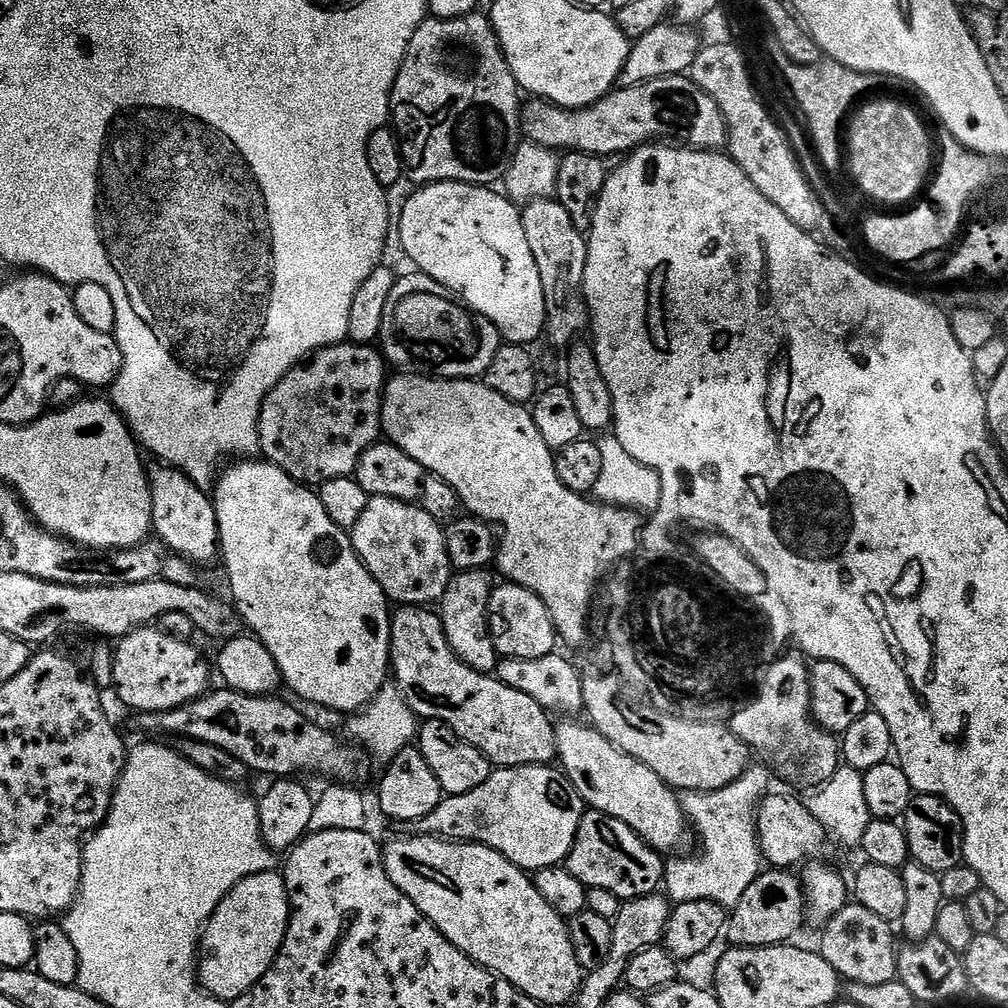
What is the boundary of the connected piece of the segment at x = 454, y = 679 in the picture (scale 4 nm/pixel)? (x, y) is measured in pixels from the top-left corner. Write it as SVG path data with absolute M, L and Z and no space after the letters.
M400 606L391 613L390 672L396 676L395 691L399 692L417 717L424 720L441 720L458 738L474 746L496 768L517 768L535 764L551 765L557 759L556 732L549 713L530 694L506 686L495 675L476 672L452 652L444 637L440 617L435 611L420 606Z

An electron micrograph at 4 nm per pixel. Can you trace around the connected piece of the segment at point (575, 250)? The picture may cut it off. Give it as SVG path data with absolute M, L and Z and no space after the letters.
M555 199L529 200L523 205L520 217L522 230L526 230L526 243L530 246L530 254L534 254L534 266L538 266L538 278L542 278L542 290L546 298L546 340L557 344L561 350L567 349L580 331L590 324L588 306L584 303L584 266L588 257L588 241L578 229L577 221Z

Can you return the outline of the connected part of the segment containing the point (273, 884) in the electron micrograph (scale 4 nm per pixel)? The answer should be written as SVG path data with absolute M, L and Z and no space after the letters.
M279 871L254 874L238 882L238 886L222 898L200 933L198 979L201 988L225 1002L249 992L276 961L286 938L288 914L288 891Z

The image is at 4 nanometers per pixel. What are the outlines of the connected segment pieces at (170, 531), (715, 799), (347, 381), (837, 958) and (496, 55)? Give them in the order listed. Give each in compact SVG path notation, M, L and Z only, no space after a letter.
M156 462L147 469L152 503L152 532L161 540L169 553L181 556L195 566L208 564L217 559L220 546L220 531L216 521L216 506L211 495L197 486L184 473L169 468L163 462Z
M749 767L722 790L683 793L684 816L695 839L700 839L700 852L693 856L680 854L665 863L662 888L669 901L682 904L705 900L731 910L746 894L750 882L760 876L762 857L756 837L756 812L769 791L770 776L763 767L756 767Z
M341 342L332 344L329 348L321 348L320 351L315 353L307 362L301 363L295 368L291 368L291 370L280 379L278 386L274 386L274 390L270 390L270 394L264 400L264 405L260 408L260 452L262 453L263 459L269 464L278 466L290 478L294 478L297 482L305 486L319 486L330 482L334 478L352 476L353 473L355 473L358 458L362 458L364 451L366 451L371 444L377 443L382 436L380 406L386 383L384 367L386 367L386 361L375 347L367 344Z
M848 902L823 925L818 951L845 981L862 986L882 986L882 982L897 979L898 943L892 928L893 925L878 918L878 914L870 914L870 910L860 904Z
M473 14L454 18L453 20L437 20L435 18L425 19L423 24L418 26L414 38L410 38L410 46L404 55L402 66L398 70L398 78L392 87L392 97L390 98L390 124L396 133L396 139L400 142L400 155L403 158L404 175L406 180L410 180L414 186L425 184L436 184L442 181L458 181L461 184L479 184L490 186L503 177L507 171L507 165L512 153L514 139L512 131L515 133L520 127L520 110L522 107L521 89L516 83L514 74L508 69L508 63L504 57L504 52L500 49L500 43L496 40L496 35L492 30L491 19L487 15Z

